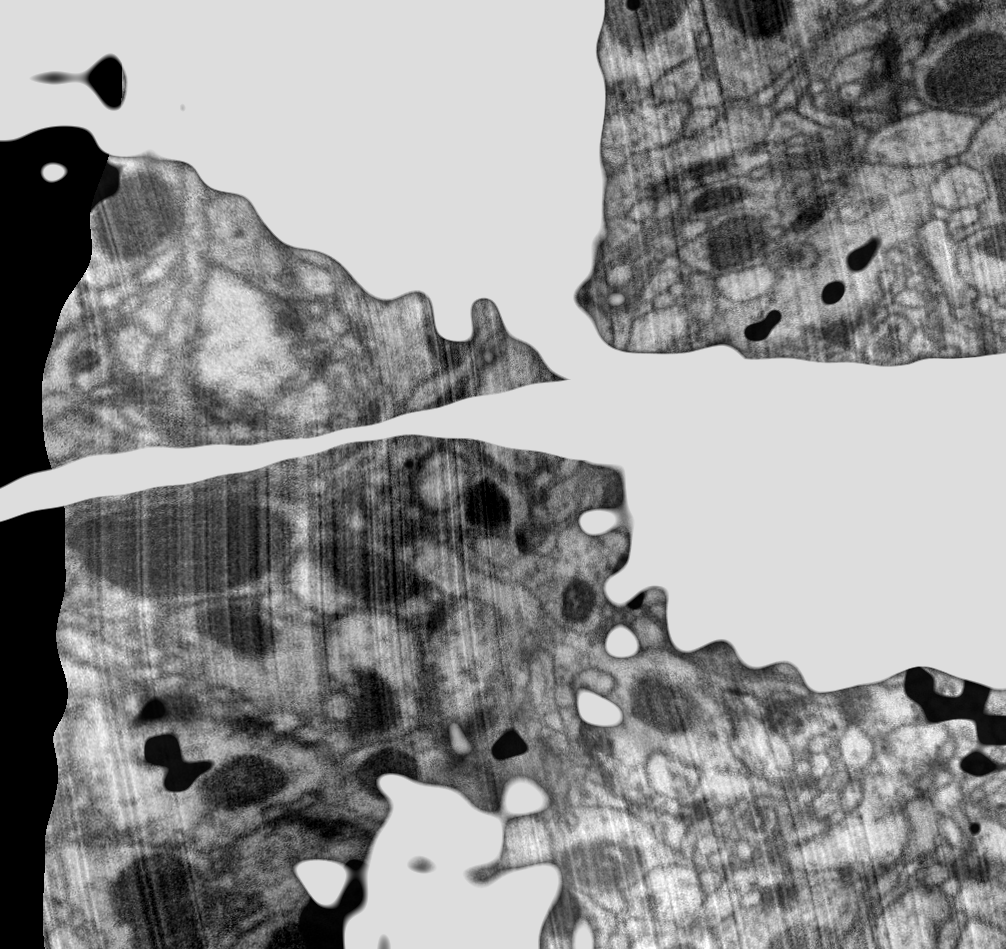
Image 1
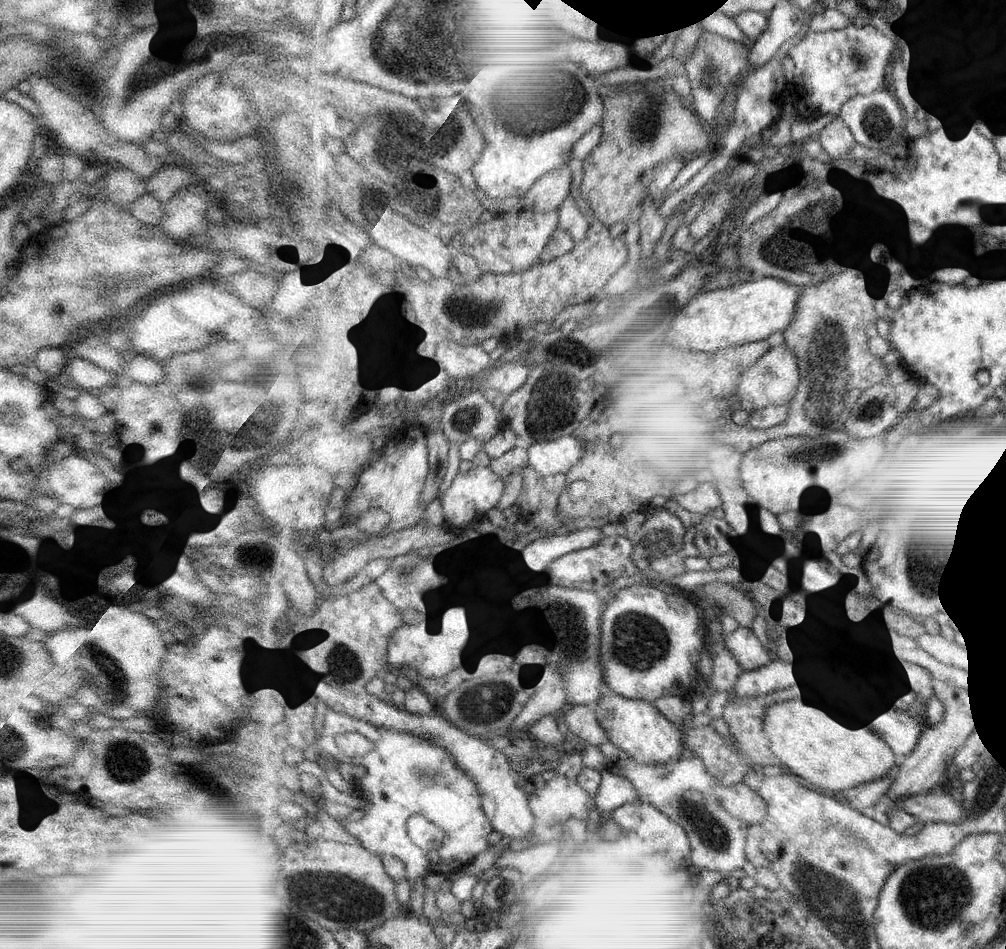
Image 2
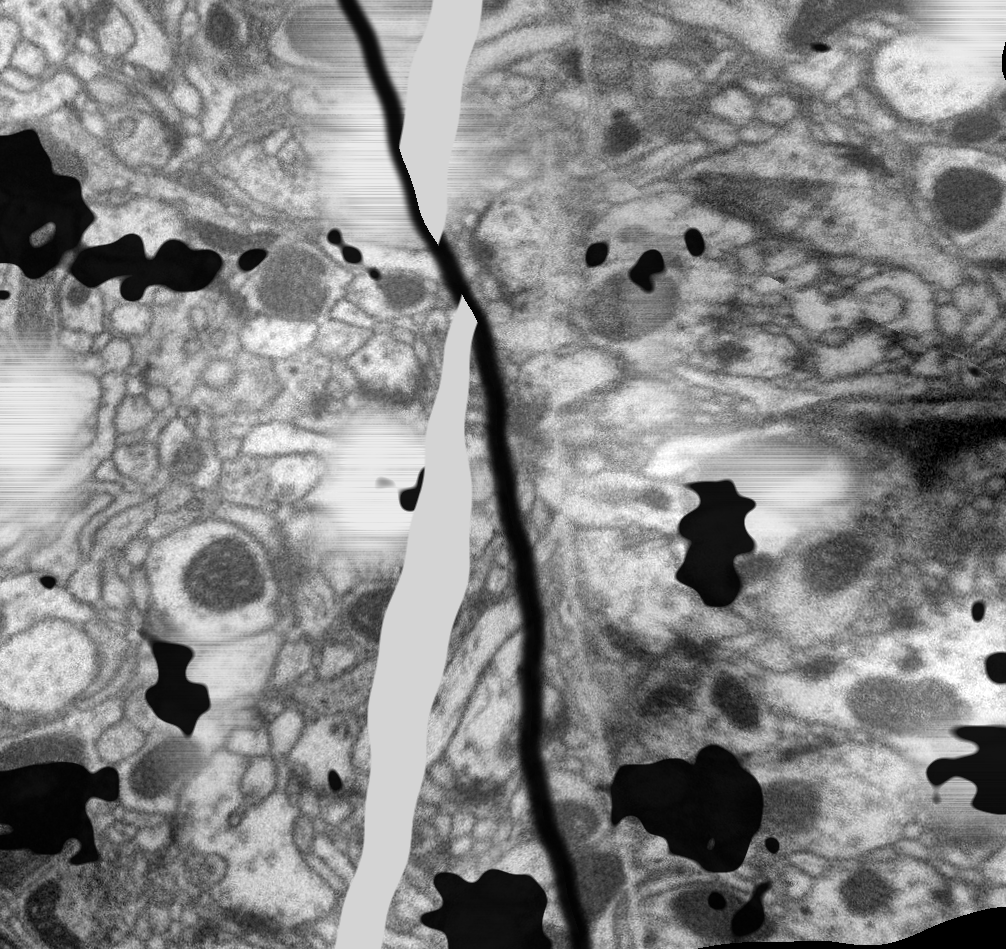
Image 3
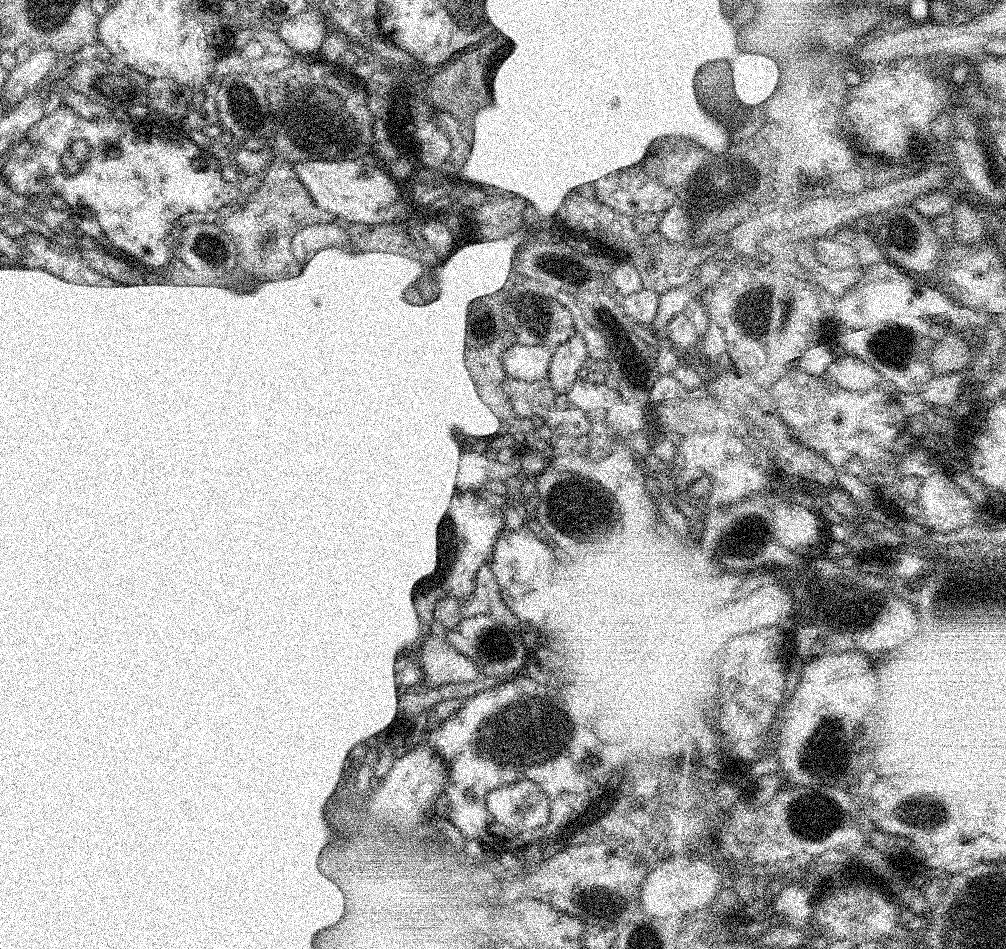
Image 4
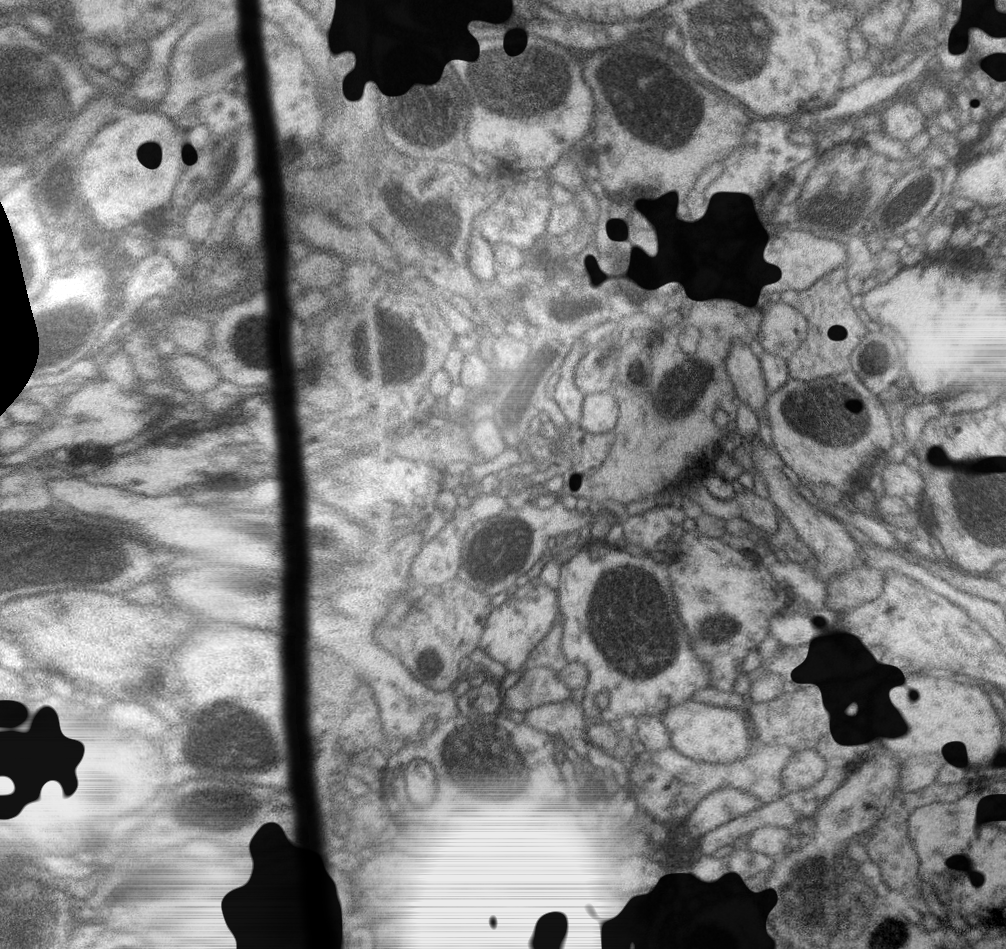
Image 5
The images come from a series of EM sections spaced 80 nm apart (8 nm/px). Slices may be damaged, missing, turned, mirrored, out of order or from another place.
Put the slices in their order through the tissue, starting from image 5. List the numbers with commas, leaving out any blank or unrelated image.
5, 4, 1, 2, 3

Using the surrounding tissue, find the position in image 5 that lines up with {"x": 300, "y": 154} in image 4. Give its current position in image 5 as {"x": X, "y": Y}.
{"x": 839, "y": 240}

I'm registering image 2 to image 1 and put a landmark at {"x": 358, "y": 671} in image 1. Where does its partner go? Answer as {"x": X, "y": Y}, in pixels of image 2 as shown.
{"x": 102, "y": 662}

